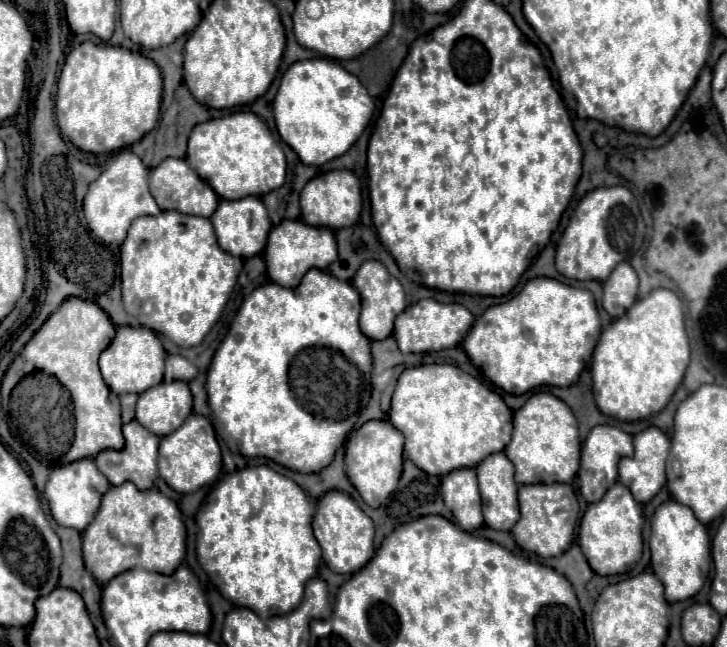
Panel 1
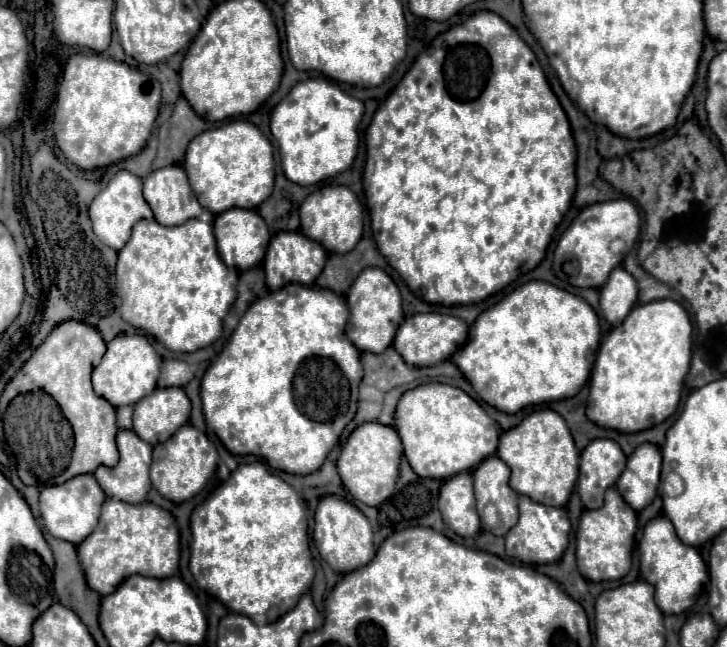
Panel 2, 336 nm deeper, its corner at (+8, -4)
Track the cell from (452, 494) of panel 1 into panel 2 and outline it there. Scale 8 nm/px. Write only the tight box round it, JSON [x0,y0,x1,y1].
[438,472,480,536]

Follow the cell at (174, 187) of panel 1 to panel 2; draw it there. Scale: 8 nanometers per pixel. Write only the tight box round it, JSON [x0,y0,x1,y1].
[143,164,202,226]

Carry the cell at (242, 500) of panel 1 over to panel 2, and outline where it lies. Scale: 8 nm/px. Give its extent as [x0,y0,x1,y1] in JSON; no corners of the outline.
[190,462,314,624]

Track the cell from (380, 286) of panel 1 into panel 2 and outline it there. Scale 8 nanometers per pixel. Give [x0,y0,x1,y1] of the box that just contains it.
[346,268,402,352]

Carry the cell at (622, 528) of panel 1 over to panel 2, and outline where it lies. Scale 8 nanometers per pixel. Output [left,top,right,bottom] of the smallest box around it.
[576,488,636,582]

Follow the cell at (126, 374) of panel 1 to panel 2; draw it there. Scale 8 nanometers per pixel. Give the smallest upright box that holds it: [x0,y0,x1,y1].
[92,334,160,408]

